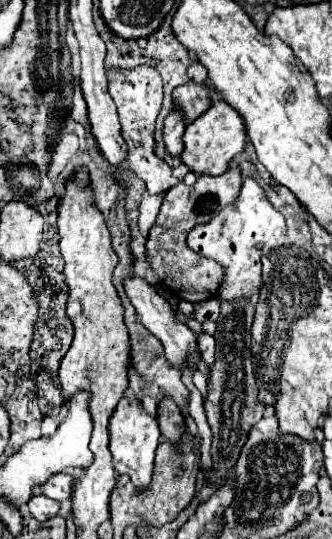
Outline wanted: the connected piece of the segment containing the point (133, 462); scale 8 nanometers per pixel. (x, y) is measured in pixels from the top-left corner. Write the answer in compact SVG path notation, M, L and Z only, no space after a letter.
M125 395L119 399L111 419L109 419L109 451L113 453L113 467L117 475L129 475L137 489L145 489L153 477L155 449L159 445L159 427L155 417L151 417L141 401L129 401Z

